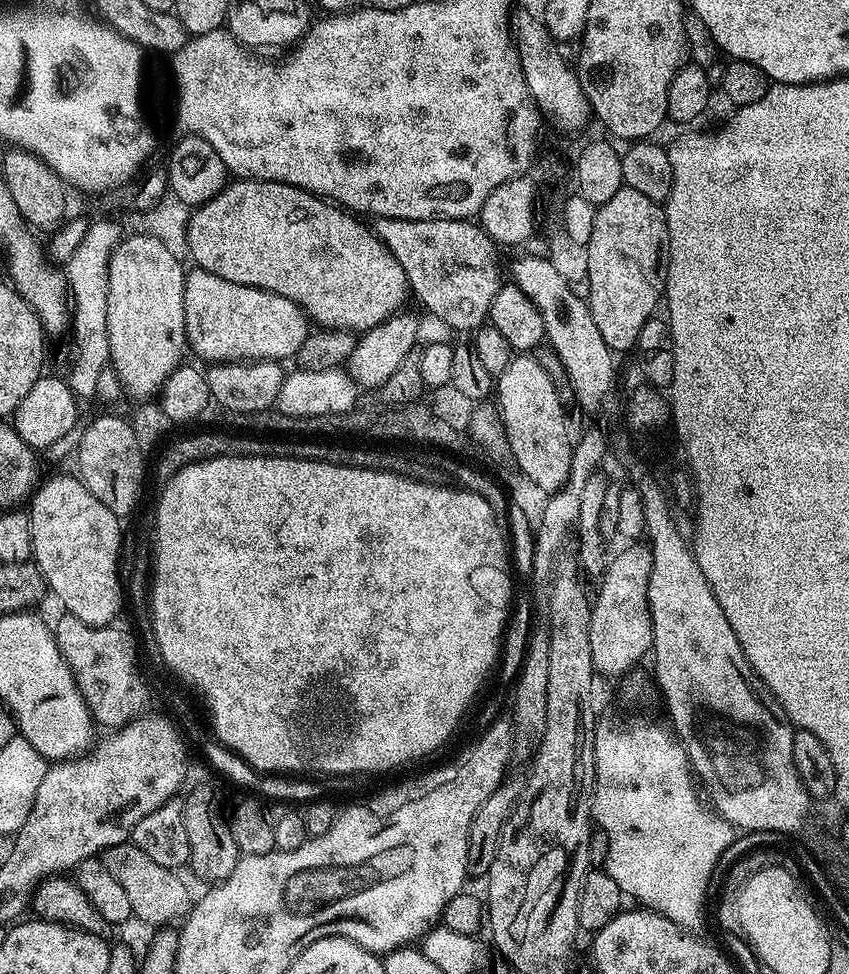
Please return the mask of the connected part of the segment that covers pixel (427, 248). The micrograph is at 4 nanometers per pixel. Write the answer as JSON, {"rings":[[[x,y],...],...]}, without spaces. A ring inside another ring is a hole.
{"rings":[[[379,217],[375,221],[376,237],[398,258],[408,279],[408,287],[413,297],[424,303],[424,308],[432,316],[437,316],[444,324],[468,332],[489,319],[492,303],[502,286],[500,280],[500,256],[496,241],[491,240],[471,219],[465,220],[403,220],[402,218]]]}

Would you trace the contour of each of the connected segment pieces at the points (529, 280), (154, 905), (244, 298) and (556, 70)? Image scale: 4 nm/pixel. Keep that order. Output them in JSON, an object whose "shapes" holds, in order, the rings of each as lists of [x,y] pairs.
{"shapes":[[[[524,256],[512,268],[511,283],[516,284],[524,294],[538,306],[544,323],[544,335],[569,375],[570,386],[576,395],[576,403],[588,412],[596,412],[604,404],[604,396],[612,392],[612,379],[616,376],[614,353],[606,346],[598,325],[588,309],[588,301],[578,297],[571,284],[558,271],[548,258]]],[[[125,842],[118,846],[104,849],[102,859],[106,870],[118,878],[122,890],[126,890],[126,898],[130,898],[133,917],[151,926],[166,926],[178,916],[183,917],[189,911],[188,888],[179,880],[177,873],[166,866],[158,866],[147,854],[142,854],[138,846]]],[[[193,267],[184,274],[184,321],[186,322],[187,347],[200,360],[213,364],[234,364],[257,360],[291,361],[298,346],[306,342],[310,331],[310,321],[303,310],[282,294],[267,292],[261,288],[242,286],[238,282],[226,282],[218,274]]],[[[513,11],[510,28],[514,33],[516,53],[520,59],[522,74],[526,78],[526,86],[530,90],[532,100],[540,109],[541,117],[564,132],[576,132],[579,128],[586,127],[588,120],[590,121],[590,109],[580,79],[576,77],[576,69],[569,61],[568,64],[564,61],[558,43],[547,32],[541,17],[535,11]]]]}

